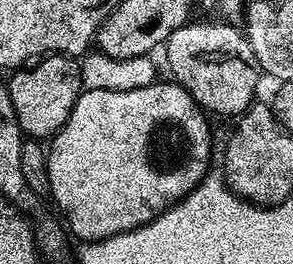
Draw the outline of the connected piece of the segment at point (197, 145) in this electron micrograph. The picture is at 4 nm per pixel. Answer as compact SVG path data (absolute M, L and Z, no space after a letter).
M158 80L151 83L150 86L140 86L130 90L82 89L81 94L75 100L75 108L71 108L71 116L67 120L67 124L63 124L63 128L59 133L53 135L47 146L49 156L47 160L47 172L49 173L47 190L48 193L53 193L53 202L61 209L61 214L65 217L66 224L69 225L68 233L70 235L73 233L75 237L81 238L82 243L97 242L101 238L110 238L116 234L146 226L152 218L157 218L163 211L170 210L180 198L186 198L211 170L209 149L212 148L213 142L209 139L208 120L210 121L206 111L197 105L195 99L182 86L172 80L166 80L166 82Z

